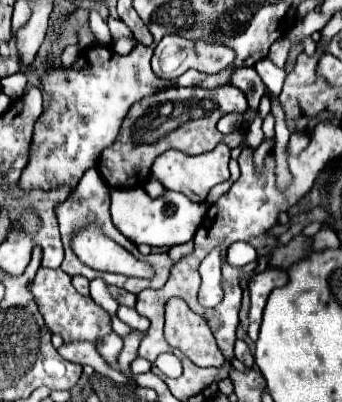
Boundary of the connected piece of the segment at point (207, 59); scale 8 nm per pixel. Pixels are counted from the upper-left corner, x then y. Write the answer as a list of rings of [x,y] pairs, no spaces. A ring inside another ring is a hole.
[[[165,36],[154,50],[151,67],[158,77],[175,80],[189,68],[217,74],[233,64],[233,60],[233,52],[227,52],[227,60],[223,60],[223,46],[193,42],[181,36]]]

